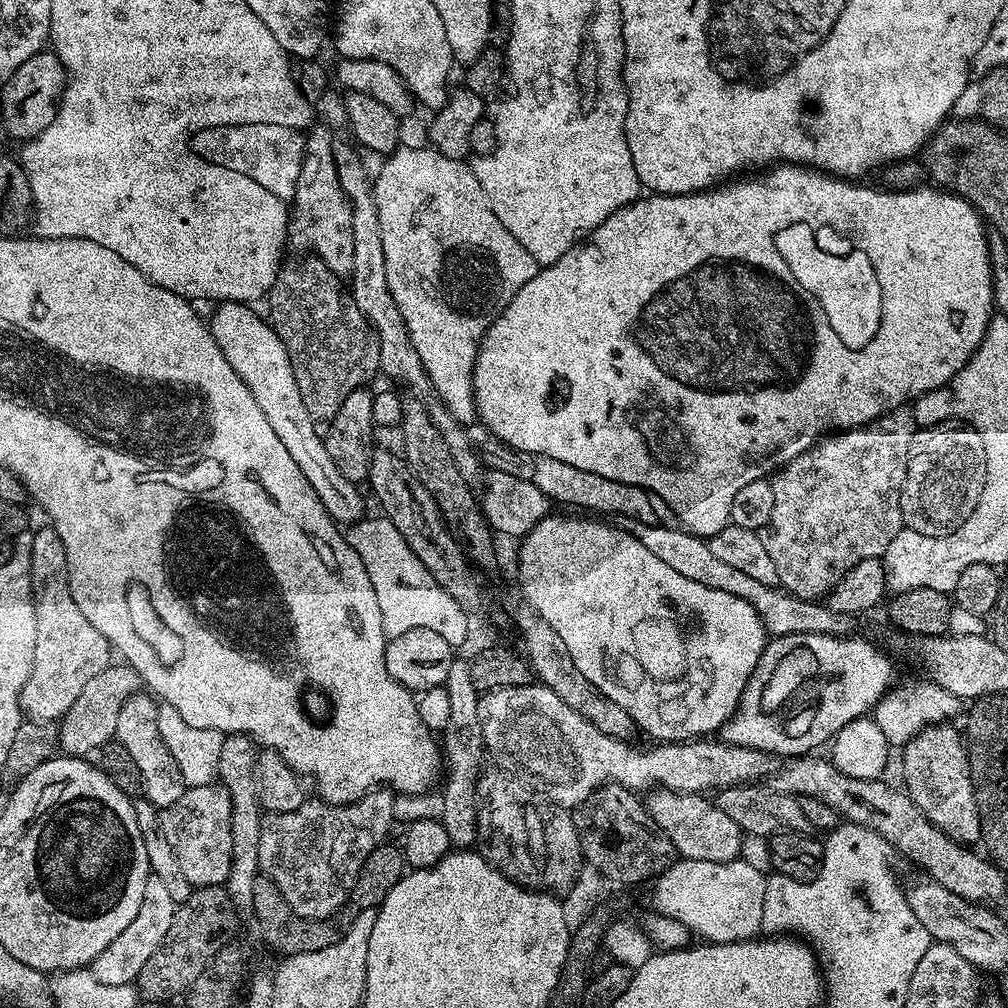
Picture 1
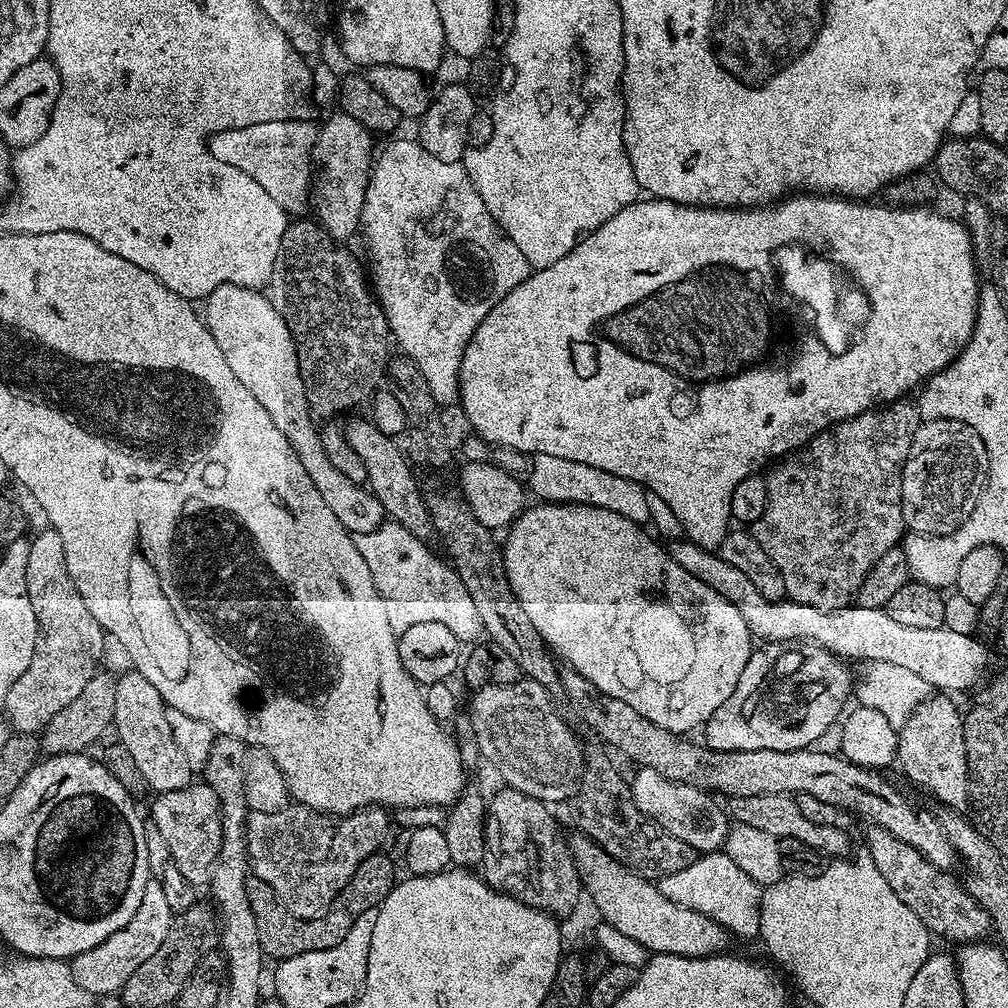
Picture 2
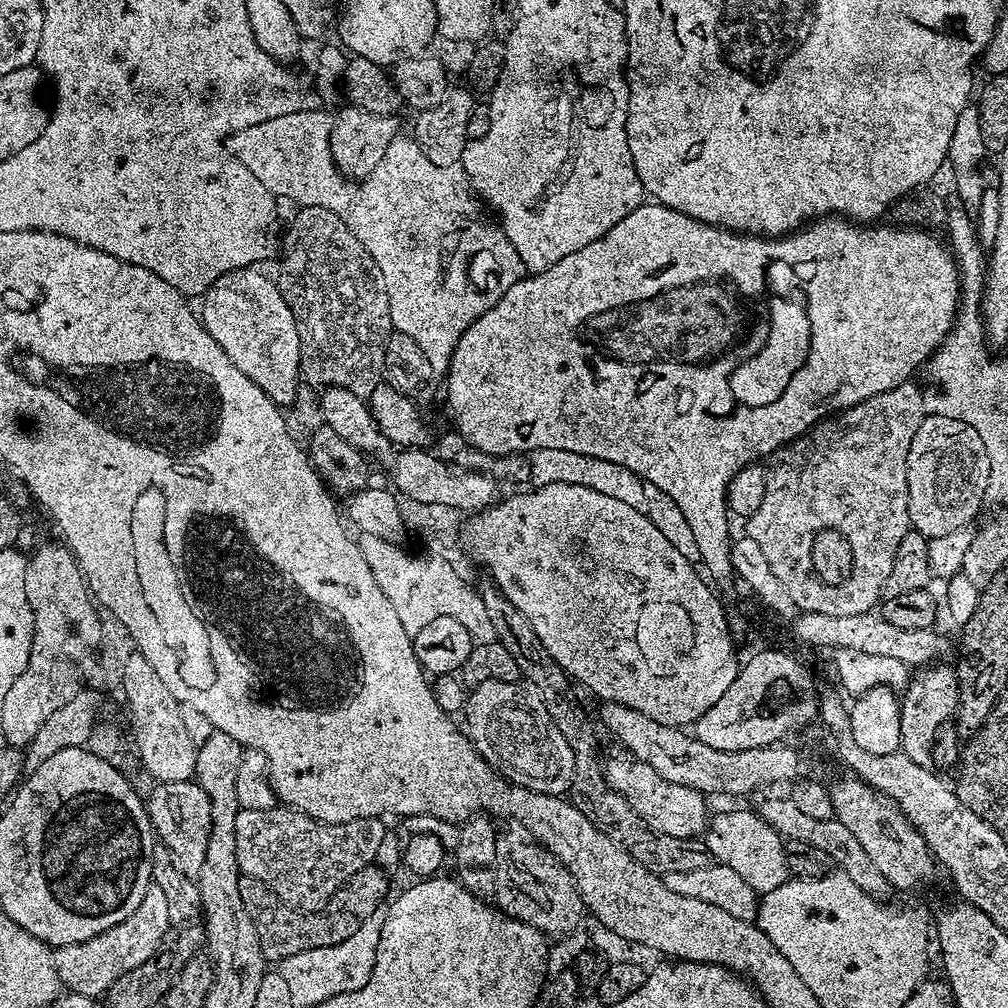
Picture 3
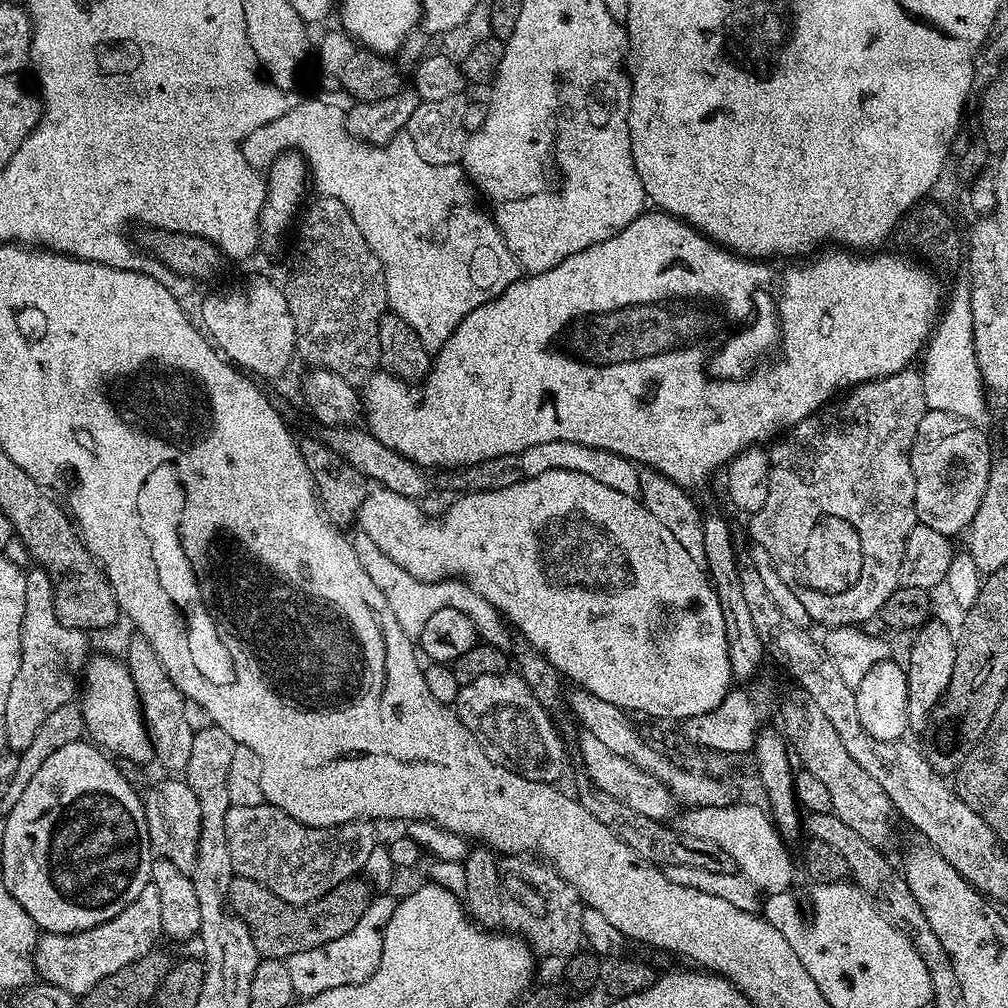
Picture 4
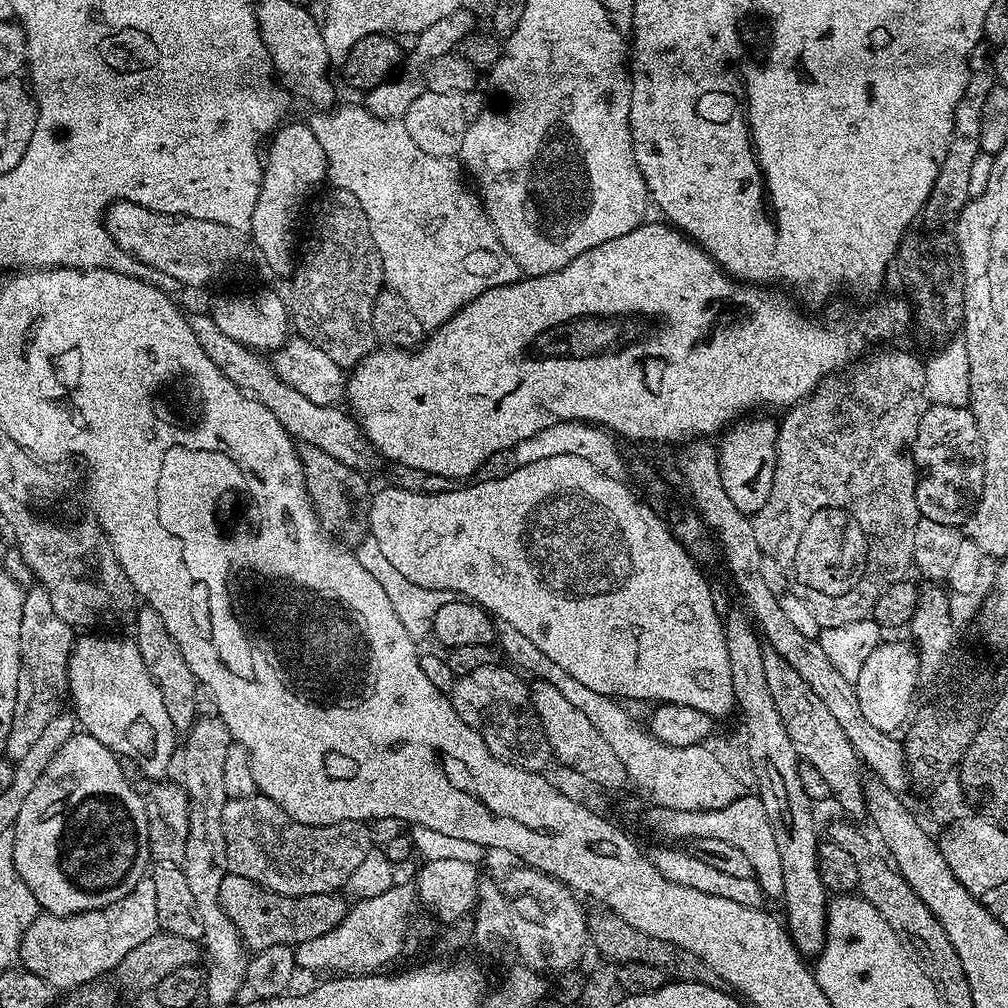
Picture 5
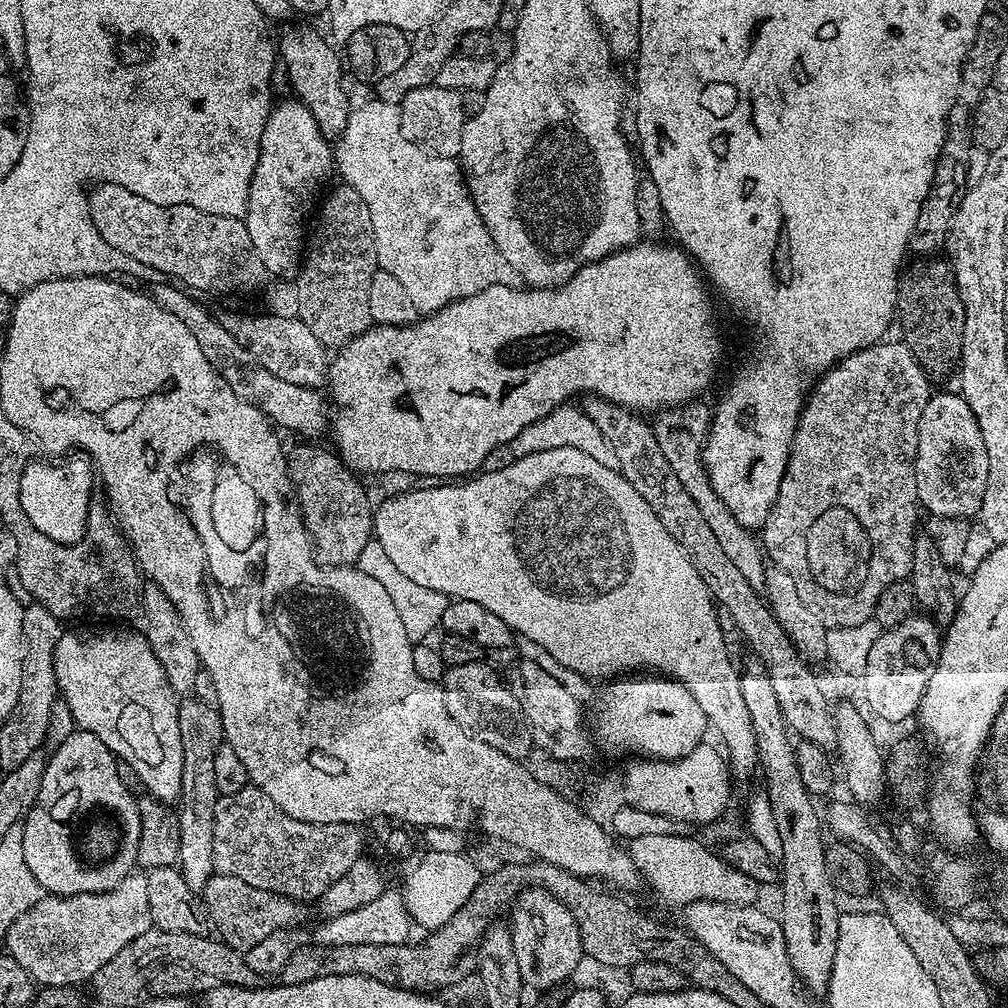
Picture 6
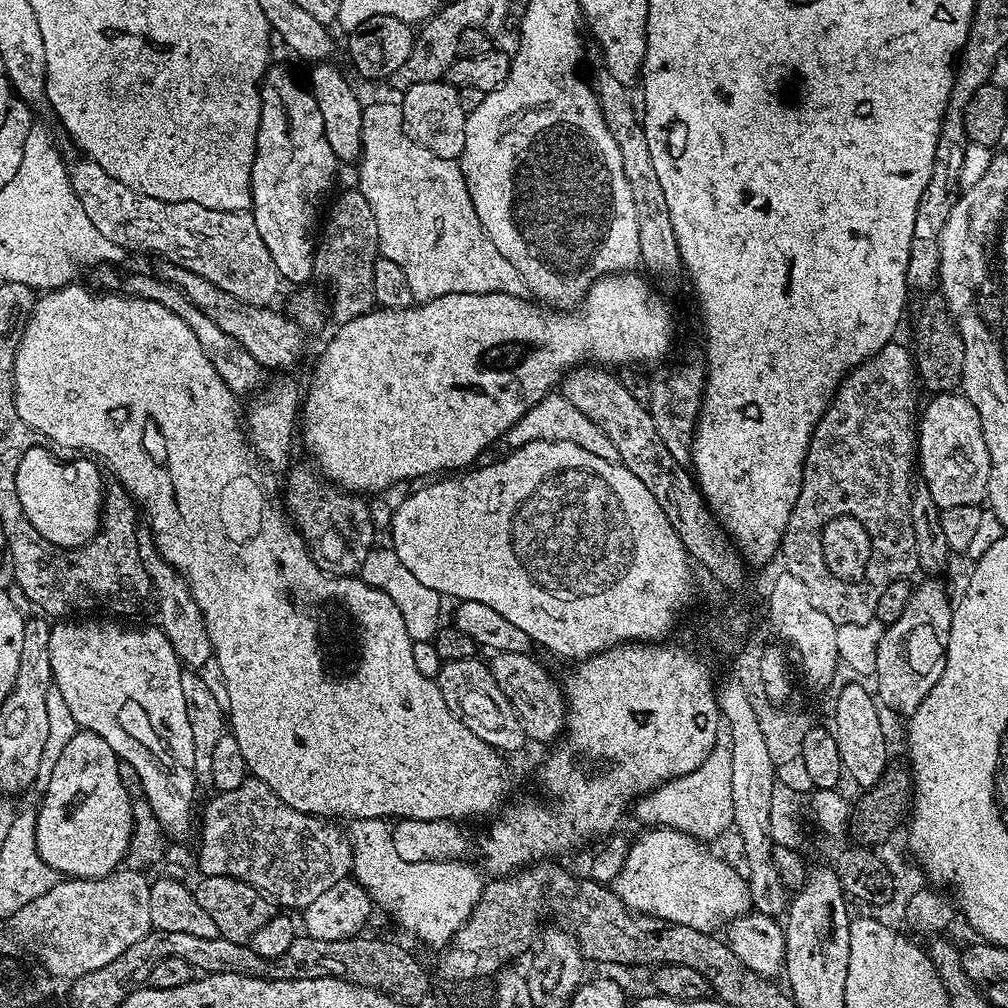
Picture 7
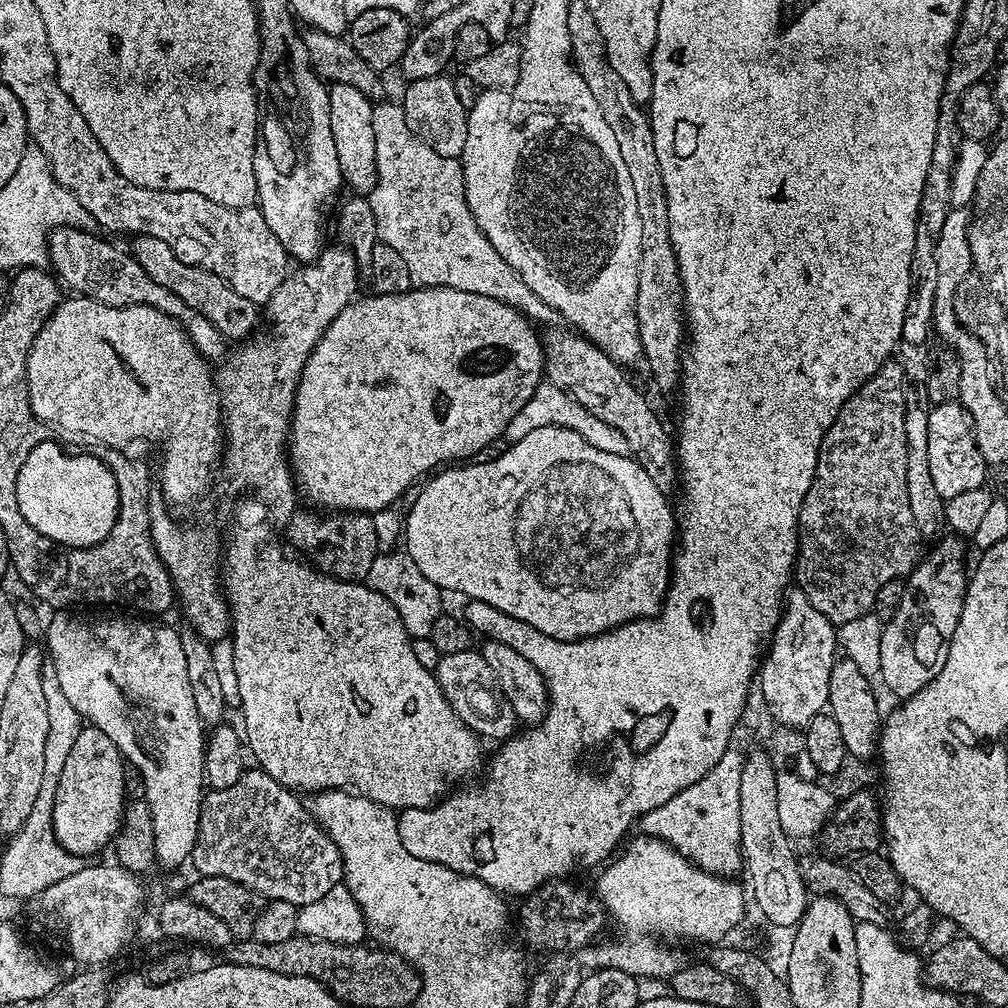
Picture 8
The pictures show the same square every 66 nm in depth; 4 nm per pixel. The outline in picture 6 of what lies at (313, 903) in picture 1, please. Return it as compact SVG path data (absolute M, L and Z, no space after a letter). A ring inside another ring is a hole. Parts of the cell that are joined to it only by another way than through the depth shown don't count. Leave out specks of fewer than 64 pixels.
M255 786L220 796L214 806L215 875L242 878L258 890L297 902L319 901L354 862L365 855L364 836L355 824L298 822Z

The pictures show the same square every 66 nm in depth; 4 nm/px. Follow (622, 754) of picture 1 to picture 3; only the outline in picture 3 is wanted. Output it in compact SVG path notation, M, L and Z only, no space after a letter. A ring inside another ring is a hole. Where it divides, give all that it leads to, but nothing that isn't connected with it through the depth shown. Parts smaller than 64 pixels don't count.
M482 682L467 693L462 724L480 757L510 783L547 796L564 796L571 789L574 750L554 726L535 688L527 683Z

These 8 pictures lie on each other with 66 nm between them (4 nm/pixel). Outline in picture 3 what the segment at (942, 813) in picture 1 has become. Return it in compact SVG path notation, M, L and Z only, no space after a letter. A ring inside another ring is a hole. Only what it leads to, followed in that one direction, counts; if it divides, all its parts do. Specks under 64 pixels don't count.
M933 662L911 673L912 681L908 684L900 702L900 747L918 766L932 768L936 760L936 747L940 744L940 730L953 723L956 709L960 706L960 683L955 667L948 662Z

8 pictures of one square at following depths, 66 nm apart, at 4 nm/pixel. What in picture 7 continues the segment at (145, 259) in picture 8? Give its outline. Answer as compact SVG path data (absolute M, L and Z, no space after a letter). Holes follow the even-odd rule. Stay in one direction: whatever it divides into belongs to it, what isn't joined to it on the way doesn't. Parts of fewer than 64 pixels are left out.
M161 259L159 263L160 265L154 268L155 275L167 284L173 284L178 290L182 290L182 294L186 294L186 298L190 298L190 302L194 302L194 306L198 306L198 310L206 314L206 318L212 319L221 330L226 330L230 338L238 338L238 342L242 342L242 346L246 346L246 350L254 354L261 368L288 368L291 364L299 362L300 355L304 352L305 329L291 315L283 316L282 313L275 312L275 307L272 306L250 306L234 298L234 294L218 290L214 282L206 282L206 278L182 266L165 259Z

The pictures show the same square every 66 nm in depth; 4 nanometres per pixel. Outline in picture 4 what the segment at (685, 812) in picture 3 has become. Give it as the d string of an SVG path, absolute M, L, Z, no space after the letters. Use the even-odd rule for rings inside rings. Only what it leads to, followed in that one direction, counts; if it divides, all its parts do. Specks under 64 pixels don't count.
M585 731L582 738L584 739L580 744L580 760L584 763L582 772L592 779L598 790L606 790L610 798L618 798L618 802L646 818L661 822L669 819L667 816L672 812L674 797L668 785L659 776L654 776L645 768L640 768L634 762L614 754L614 750L610 750L610 746L603 744L600 739L594 738L594 734Z

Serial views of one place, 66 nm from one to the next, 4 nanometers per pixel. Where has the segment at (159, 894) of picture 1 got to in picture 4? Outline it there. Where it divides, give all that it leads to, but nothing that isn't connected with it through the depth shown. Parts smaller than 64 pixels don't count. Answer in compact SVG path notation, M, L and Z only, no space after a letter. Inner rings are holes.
M151 882L142 890L140 897L129 908L122 910L110 922L102 922L90 930L81 932L44 932L36 941L34 963L37 977L45 984L60 986L75 998L85 996L94 985L102 982L102 978L110 978L110 974L118 974L126 966L135 964L148 952L157 947L156 939L162 936L162 909L158 898L158 886Z

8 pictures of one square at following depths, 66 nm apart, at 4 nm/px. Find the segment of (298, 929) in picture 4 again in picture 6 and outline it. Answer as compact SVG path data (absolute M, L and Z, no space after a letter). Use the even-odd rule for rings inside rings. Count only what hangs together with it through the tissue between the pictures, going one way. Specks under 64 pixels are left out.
M213 875L209 878L202 893L202 904L211 923L218 931L219 939L243 954L249 952L258 942L262 942L270 934L295 929L295 924L304 920L303 903L279 896L266 890L258 890L258 886L250 886L250 882L242 882L242 878Z

